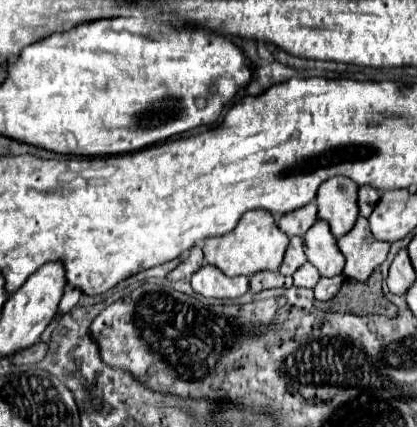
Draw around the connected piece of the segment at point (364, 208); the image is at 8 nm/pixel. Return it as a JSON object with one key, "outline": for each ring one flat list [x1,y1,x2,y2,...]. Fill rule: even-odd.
{"outline":[[359,187,359,213,363,217,369,217,375,203,379,201,381,191,375,191,373,187]]}

